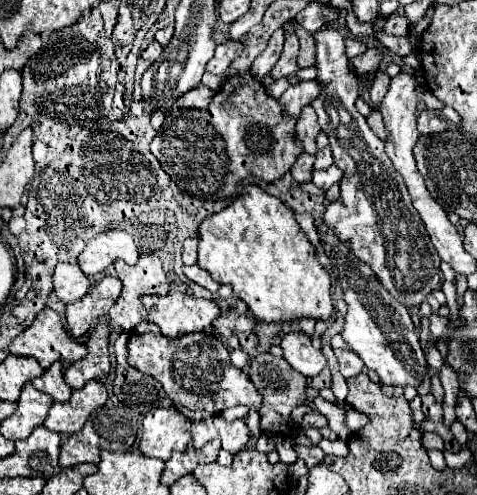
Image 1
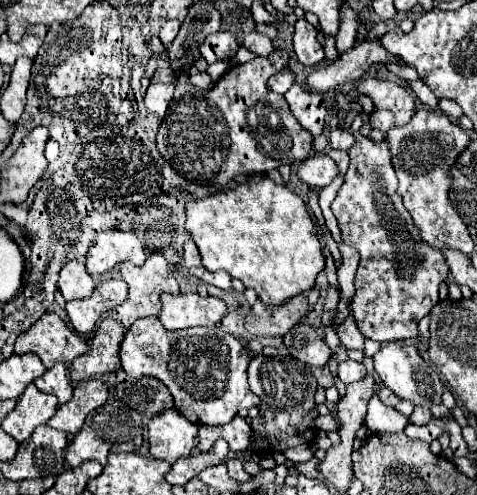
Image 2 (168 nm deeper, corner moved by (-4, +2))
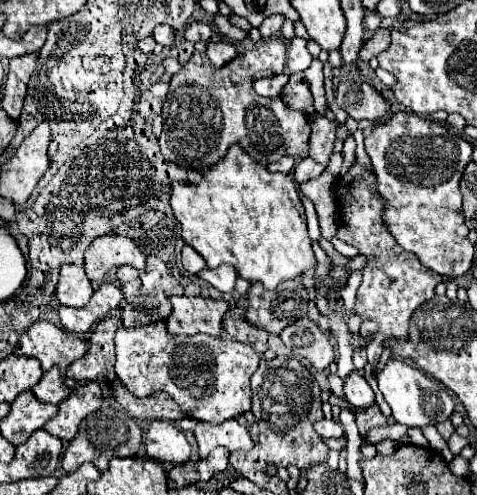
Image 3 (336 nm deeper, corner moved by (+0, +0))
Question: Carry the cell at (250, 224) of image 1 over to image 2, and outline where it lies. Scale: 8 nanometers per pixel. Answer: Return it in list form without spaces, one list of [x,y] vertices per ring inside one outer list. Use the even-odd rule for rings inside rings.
[[[269,176],[237,184],[235,188],[217,190],[207,198],[191,200],[185,204],[187,232],[201,252],[203,266],[211,272],[227,270],[233,278],[241,280],[247,288],[253,288],[265,304],[283,304],[285,300],[305,294],[315,286],[317,274],[325,266],[321,242],[309,208],[289,186],[277,184]]]

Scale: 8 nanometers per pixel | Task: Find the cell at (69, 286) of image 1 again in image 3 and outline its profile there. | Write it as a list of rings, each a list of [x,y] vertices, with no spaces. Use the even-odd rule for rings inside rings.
[[[63,264],[61,272],[59,272],[59,282],[57,282],[55,294],[57,294],[59,302],[65,306],[81,308],[83,304],[87,304],[87,300],[93,294],[93,286],[91,286],[91,280],[87,278],[83,266]]]

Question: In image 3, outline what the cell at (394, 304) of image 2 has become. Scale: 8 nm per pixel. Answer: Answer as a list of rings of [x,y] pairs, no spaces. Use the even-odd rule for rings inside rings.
[[[359,162],[351,166],[351,170],[337,180],[335,186],[337,210],[339,210],[339,228],[337,238],[355,246],[359,254],[367,258],[363,268],[363,282],[357,288],[355,314],[365,316],[379,324],[377,332],[365,338],[365,350],[369,364],[375,366],[379,356],[389,340],[407,340],[409,338],[409,320],[413,312],[435,296],[435,286],[443,280],[441,274],[429,270],[419,262],[419,258],[407,250],[403,250],[393,234],[387,230],[383,220],[385,202],[377,190],[377,176],[373,170],[363,168]]]

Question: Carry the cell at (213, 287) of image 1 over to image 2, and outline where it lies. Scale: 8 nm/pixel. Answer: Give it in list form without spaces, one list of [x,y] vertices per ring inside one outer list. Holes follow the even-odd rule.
[[[199,266],[199,268],[191,268],[191,274],[197,276],[199,280],[203,280],[205,284],[213,284],[213,286],[223,288],[223,290],[229,290],[229,288],[231,288],[231,276],[229,276],[225,270],[209,272],[209,270],[205,270],[203,266]]]

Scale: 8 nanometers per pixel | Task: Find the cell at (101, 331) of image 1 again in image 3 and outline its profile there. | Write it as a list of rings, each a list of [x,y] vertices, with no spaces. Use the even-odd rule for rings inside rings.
[[[103,318],[91,338],[89,338],[89,350],[83,358],[75,360],[67,368],[67,378],[73,378],[77,382],[113,382],[113,362],[115,362],[115,344],[113,334],[121,326],[121,320],[117,318]]]

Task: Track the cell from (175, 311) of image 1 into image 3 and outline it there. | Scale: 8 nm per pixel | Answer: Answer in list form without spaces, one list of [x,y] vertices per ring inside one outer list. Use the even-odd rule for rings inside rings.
[[[171,296],[169,302],[173,306],[167,318],[169,334],[221,334],[221,320],[229,308],[227,302],[201,296]]]

